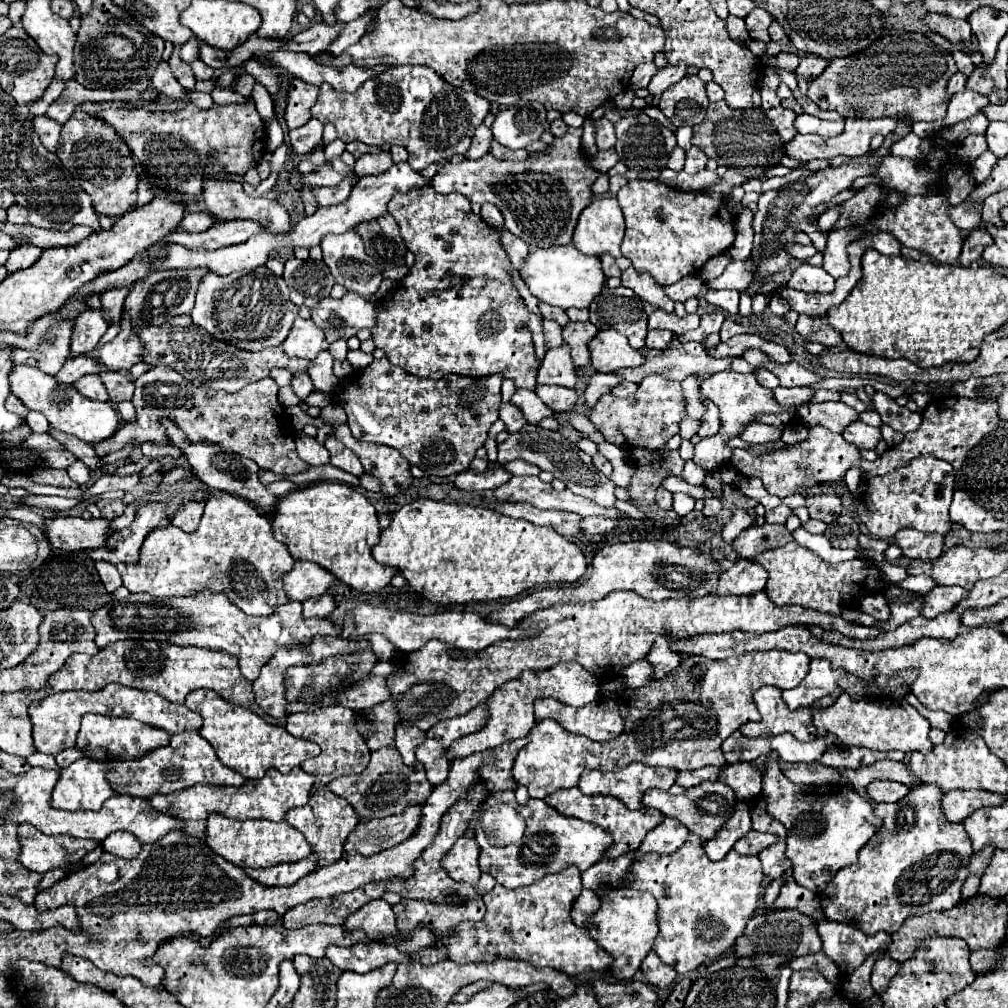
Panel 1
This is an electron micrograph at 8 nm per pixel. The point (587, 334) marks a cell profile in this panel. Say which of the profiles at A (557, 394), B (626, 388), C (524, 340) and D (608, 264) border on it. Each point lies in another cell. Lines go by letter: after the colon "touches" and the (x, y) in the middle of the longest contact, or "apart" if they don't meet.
A: apart
B: apart
C: apart
D: apart

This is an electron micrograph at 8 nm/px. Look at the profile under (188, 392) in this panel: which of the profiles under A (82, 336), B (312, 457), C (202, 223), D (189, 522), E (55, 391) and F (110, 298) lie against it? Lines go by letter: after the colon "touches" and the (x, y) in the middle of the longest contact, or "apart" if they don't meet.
A: apart
B: touches (297, 453)
C: apart
D: apart
E: touches (109, 437)
F: apart

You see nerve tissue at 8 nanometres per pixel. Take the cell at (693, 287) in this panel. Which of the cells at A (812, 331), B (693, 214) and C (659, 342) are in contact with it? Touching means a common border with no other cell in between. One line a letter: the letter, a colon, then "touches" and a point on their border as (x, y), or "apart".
A: apart
B: touches (680, 278)
C: apart

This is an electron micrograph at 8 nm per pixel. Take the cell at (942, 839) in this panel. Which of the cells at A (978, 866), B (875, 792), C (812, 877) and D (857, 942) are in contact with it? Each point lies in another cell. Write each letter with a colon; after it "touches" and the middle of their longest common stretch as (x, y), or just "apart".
A: touches (969, 863)
B: touches (896, 800)
C: touches (859, 849)
D: touches (858, 928)

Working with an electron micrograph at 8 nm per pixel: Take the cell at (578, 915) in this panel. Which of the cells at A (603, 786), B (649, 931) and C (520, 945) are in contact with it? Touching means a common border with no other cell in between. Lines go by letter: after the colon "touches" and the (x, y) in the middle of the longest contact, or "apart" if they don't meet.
A: apart
B: touches (594, 912)
C: touches (571, 911)

